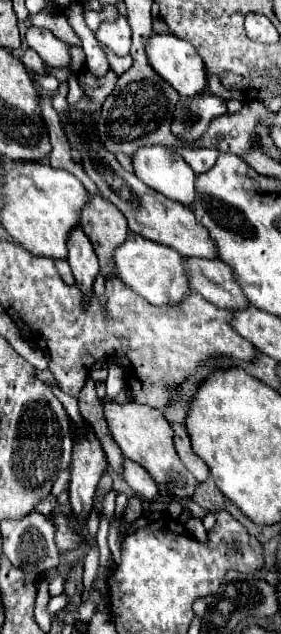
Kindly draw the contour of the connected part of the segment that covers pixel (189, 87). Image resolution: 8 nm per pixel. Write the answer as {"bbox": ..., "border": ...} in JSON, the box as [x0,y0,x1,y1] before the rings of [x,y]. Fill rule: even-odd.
{"bbox":[146,33,208,97],"border":[[[152,33],[150,39],[146,41],[146,57],[152,65],[152,69],[166,81],[170,83],[182,97],[192,97],[196,93],[208,91],[206,89],[206,71],[204,71],[204,63],[198,57],[196,49],[188,43],[182,41],[180,37],[174,37],[172,33]]]}

